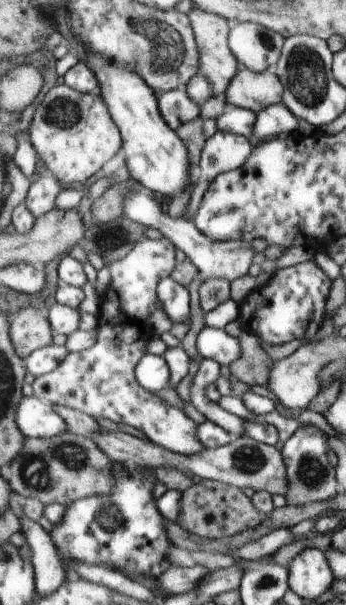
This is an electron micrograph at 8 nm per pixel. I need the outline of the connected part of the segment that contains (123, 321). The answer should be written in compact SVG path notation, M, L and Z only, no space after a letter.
M163 237L159 240L143 238L123 258L115 259L110 264L111 280L102 297L99 314L97 315L97 340L93 348L70 352L67 358L54 371L40 376L32 384L33 393L37 398L57 406L85 413L90 417L102 417L119 425L127 425L139 429L153 443L167 448L179 455L197 455L207 451L207 447L197 437L197 427L191 417L187 417L182 409L167 405L159 395L146 391L136 379L136 368L139 361L148 353L149 343L156 337L151 317L157 309L158 287L164 278L169 278L176 270L175 251L177 247Z

